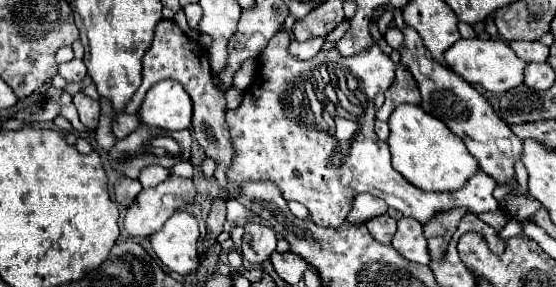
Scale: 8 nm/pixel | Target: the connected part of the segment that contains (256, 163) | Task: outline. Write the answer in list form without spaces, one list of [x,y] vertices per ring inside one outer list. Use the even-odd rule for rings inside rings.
[[[279,31],[271,37],[269,45],[257,59],[255,81],[245,89],[241,105],[227,111],[227,125],[235,147],[235,163],[229,171],[231,183],[243,183],[243,179],[271,179],[287,201],[303,203],[309,209],[311,221],[321,227],[339,227],[349,215],[353,197],[359,193],[381,197],[385,203],[389,203],[389,207],[401,211],[405,217],[417,219],[419,223],[427,223],[435,211],[447,211],[451,207],[467,207],[471,213],[495,211],[499,207],[497,199],[493,197],[497,181],[483,171],[477,171],[457,191],[427,193],[407,183],[391,167],[389,147],[387,143],[379,141],[373,131],[373,101],[377,94],[389,89],[395,79],[397,65],[377,45],[353,57],[343,57],[337,49],[321,49],[313,59],[299,61],[291,57],[289,43],[289,31]],[[323,63],[346,65],[350,73],[358,78],[360,89],[369,101],[359,119],[359,131],[351,141],[337,141],[329,131],[311,131],[307,125],[307,99],[299,87],[303,77],[307,77],[307,71]]]

